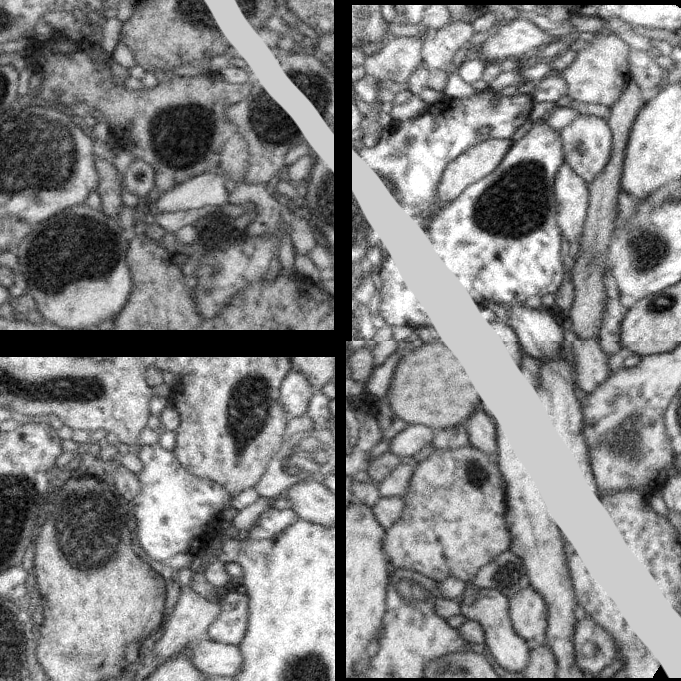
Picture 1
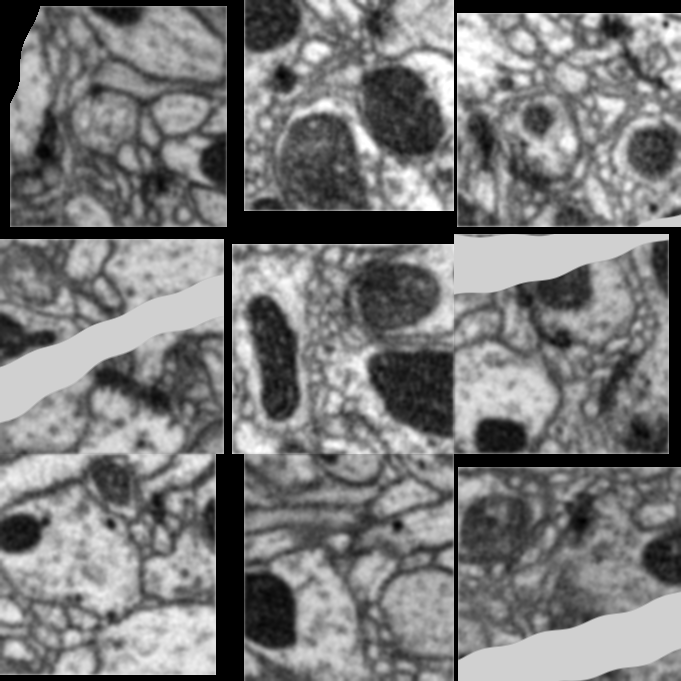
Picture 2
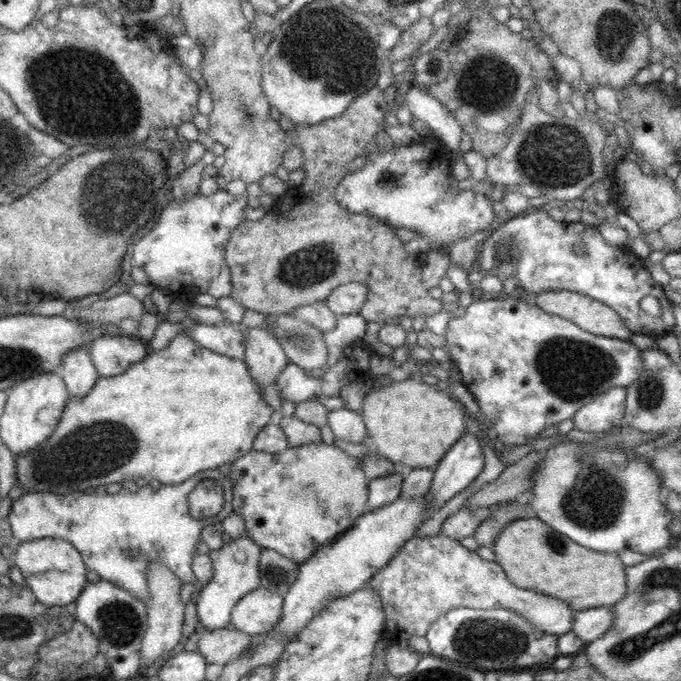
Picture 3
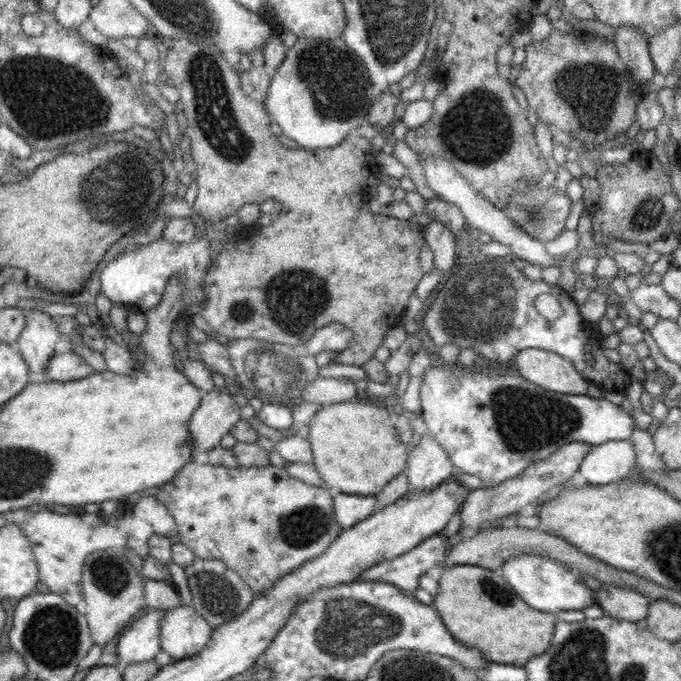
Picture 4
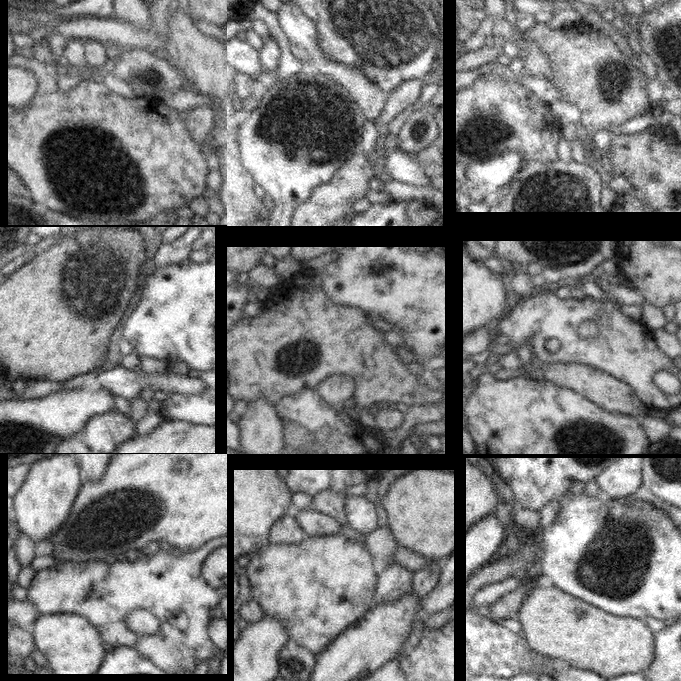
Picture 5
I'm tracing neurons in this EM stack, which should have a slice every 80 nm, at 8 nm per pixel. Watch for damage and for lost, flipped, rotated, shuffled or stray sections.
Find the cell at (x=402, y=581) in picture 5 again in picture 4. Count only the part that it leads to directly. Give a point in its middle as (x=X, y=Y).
(x=350, y=510)

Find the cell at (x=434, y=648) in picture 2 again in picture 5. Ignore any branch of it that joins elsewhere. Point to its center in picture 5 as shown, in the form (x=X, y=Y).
(x=432, y=512)

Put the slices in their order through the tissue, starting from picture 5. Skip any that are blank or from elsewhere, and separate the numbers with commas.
5, 3, 1, 2, 4

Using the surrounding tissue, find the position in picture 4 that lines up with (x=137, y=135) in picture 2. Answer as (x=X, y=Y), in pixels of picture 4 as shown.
(x=651, y=432)

